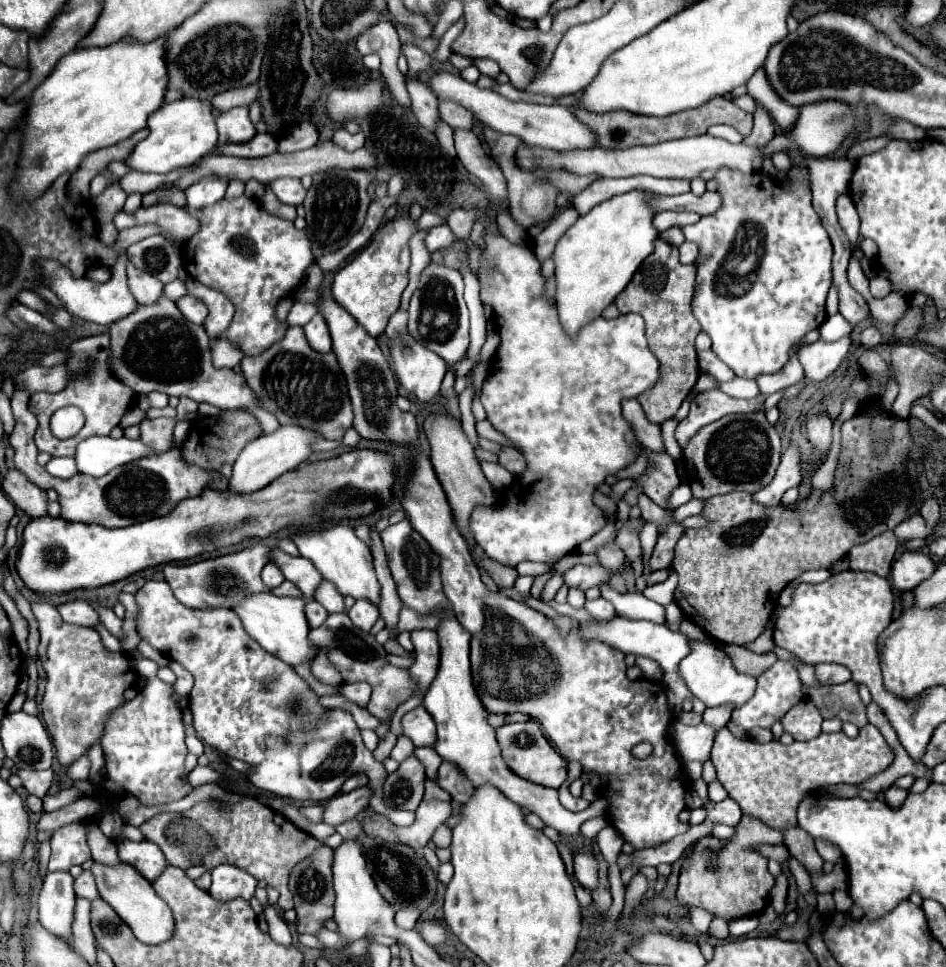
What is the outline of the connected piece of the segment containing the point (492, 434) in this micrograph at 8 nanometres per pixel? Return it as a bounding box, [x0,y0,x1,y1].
[476,421,510,445]

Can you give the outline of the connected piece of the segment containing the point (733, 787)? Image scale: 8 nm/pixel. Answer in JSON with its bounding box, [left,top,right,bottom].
[712,725,894,831]

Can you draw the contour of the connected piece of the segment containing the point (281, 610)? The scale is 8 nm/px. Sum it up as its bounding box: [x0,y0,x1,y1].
[234,593,318,667]

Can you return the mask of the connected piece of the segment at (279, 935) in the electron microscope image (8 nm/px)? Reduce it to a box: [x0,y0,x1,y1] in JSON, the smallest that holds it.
[264,903,292,945]

